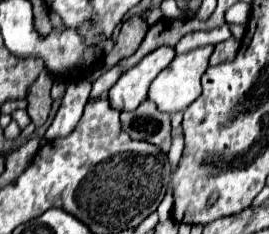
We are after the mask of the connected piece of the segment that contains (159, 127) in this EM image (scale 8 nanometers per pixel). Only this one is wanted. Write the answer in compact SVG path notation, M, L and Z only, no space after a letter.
M145 100L133 112L121 112L123 130L135 138L159 146L169 152L171 146L171 114L163 114L151 100Z

